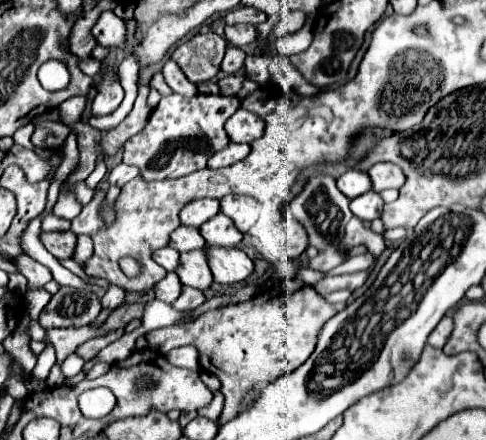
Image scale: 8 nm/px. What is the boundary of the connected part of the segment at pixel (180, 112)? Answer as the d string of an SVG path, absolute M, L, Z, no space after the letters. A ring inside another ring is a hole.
M172 93L170 97L162 97L142 133L134 135L124 145L124 163L136 165L146 181L182 177L192 171L204 169L206 161L230 143L224 131L224 123L238 107L238 99L224 95L198 93L186 99Z

